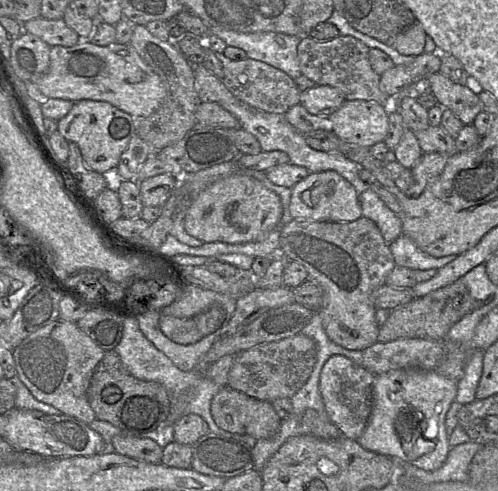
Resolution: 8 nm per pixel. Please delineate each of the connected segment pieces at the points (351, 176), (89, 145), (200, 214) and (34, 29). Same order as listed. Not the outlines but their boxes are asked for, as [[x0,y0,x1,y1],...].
[[218,103,370,194],[57,100,137,174],[186,175,283,244],[23,18,80,47]]

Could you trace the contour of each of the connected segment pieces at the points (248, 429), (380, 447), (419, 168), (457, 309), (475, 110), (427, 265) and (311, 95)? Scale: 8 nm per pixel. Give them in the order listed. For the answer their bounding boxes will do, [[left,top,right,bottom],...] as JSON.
[[210,386,282,440],[357,368,457,471],[405,153,450,198],[377,280,477,343],[427,72,482,126],[389,234,457,282],[300,85,346,117]]

